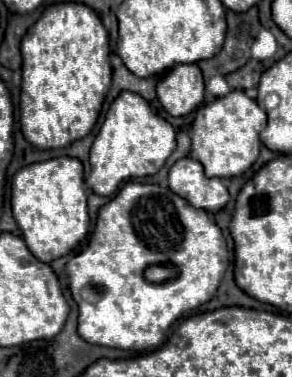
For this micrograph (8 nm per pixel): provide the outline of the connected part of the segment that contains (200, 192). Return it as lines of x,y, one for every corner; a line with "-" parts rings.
189,156
177,160
169,170
169,188
207,212
219,212
229,202
227,186
219,178
207,178
203,166

